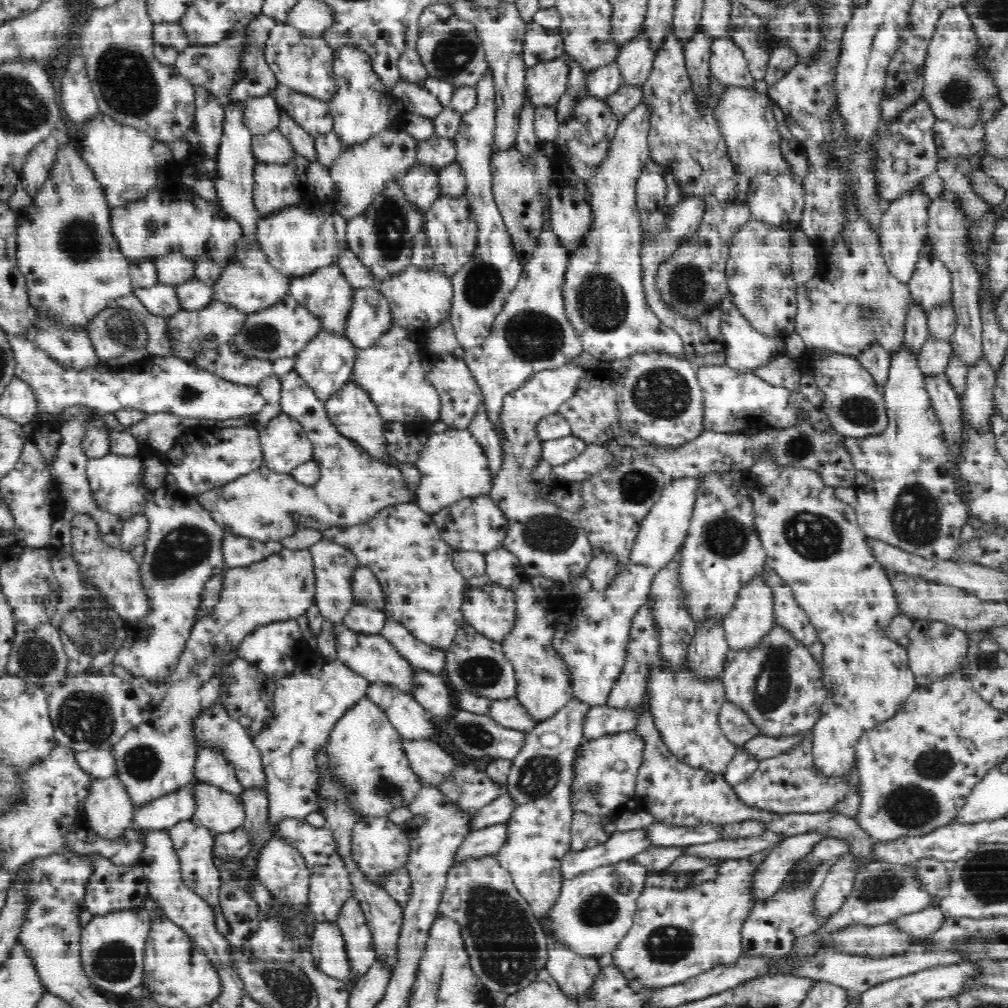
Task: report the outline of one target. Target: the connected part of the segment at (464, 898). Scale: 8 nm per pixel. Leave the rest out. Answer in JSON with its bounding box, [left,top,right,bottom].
[438,854,546,994]

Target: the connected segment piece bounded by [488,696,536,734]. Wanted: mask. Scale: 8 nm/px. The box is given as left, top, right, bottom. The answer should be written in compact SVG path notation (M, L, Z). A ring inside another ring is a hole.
M515 696L491 702L488 715L493 718L500 726L507 729L519 730L529 733L534 727L535 722L530 715L525 712L523 706L519 704Z

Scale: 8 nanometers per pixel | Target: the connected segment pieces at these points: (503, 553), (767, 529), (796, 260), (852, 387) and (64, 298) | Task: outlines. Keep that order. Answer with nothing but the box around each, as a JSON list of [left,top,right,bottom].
[[485,547,526,592],[743,454,917,776],[791,230,819,286],[814,350,887,439],[17,142,133,327]]

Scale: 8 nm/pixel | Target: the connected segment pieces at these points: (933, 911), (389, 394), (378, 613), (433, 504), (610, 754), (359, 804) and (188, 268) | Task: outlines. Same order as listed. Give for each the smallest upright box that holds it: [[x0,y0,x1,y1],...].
[[890,908,944,938],[351,326,441,426],[342,603,387,634],[414,428,492,515],[572,730,644,822],[326,696,423,817],[154,251,195,287]]

